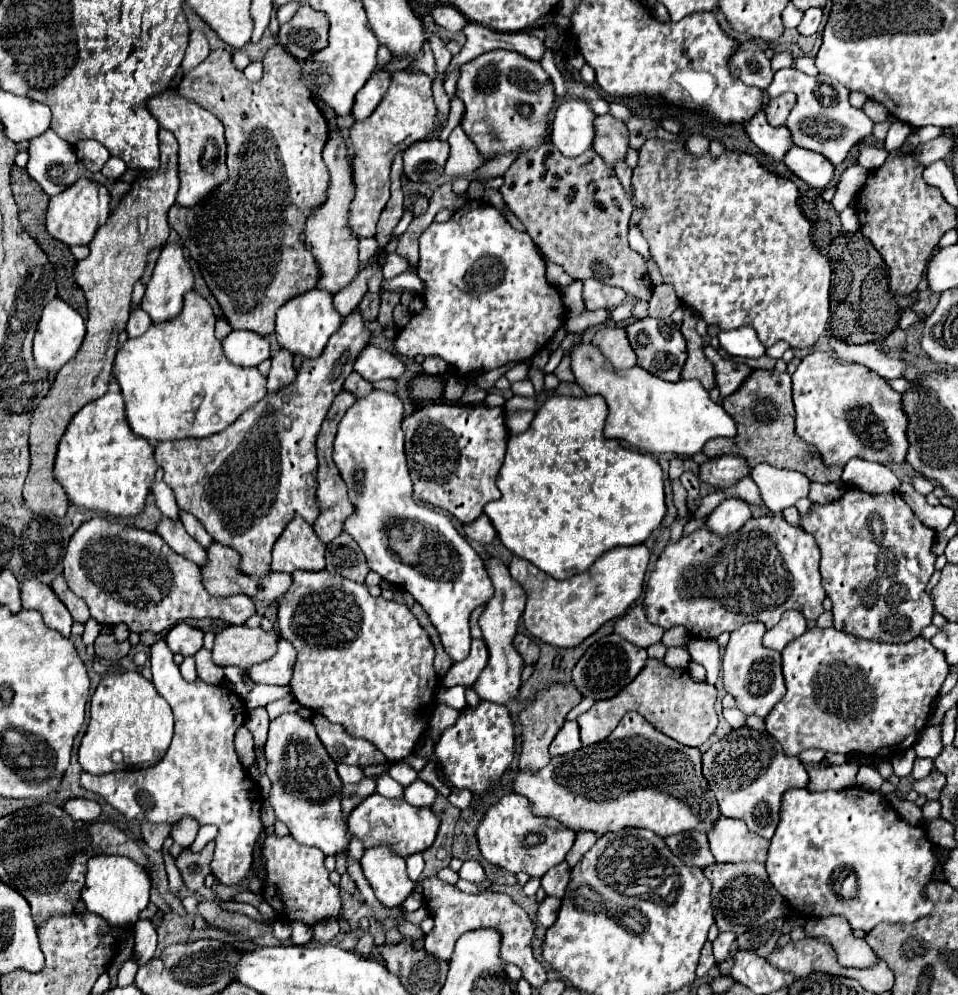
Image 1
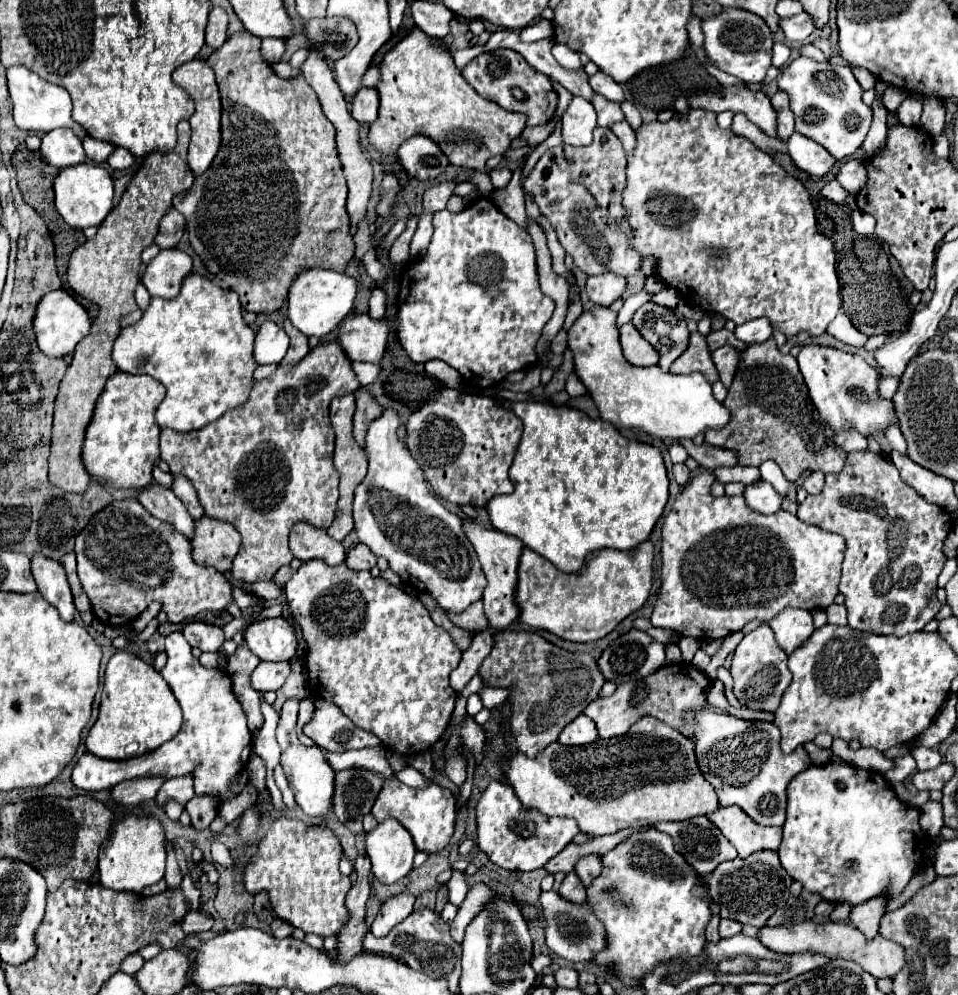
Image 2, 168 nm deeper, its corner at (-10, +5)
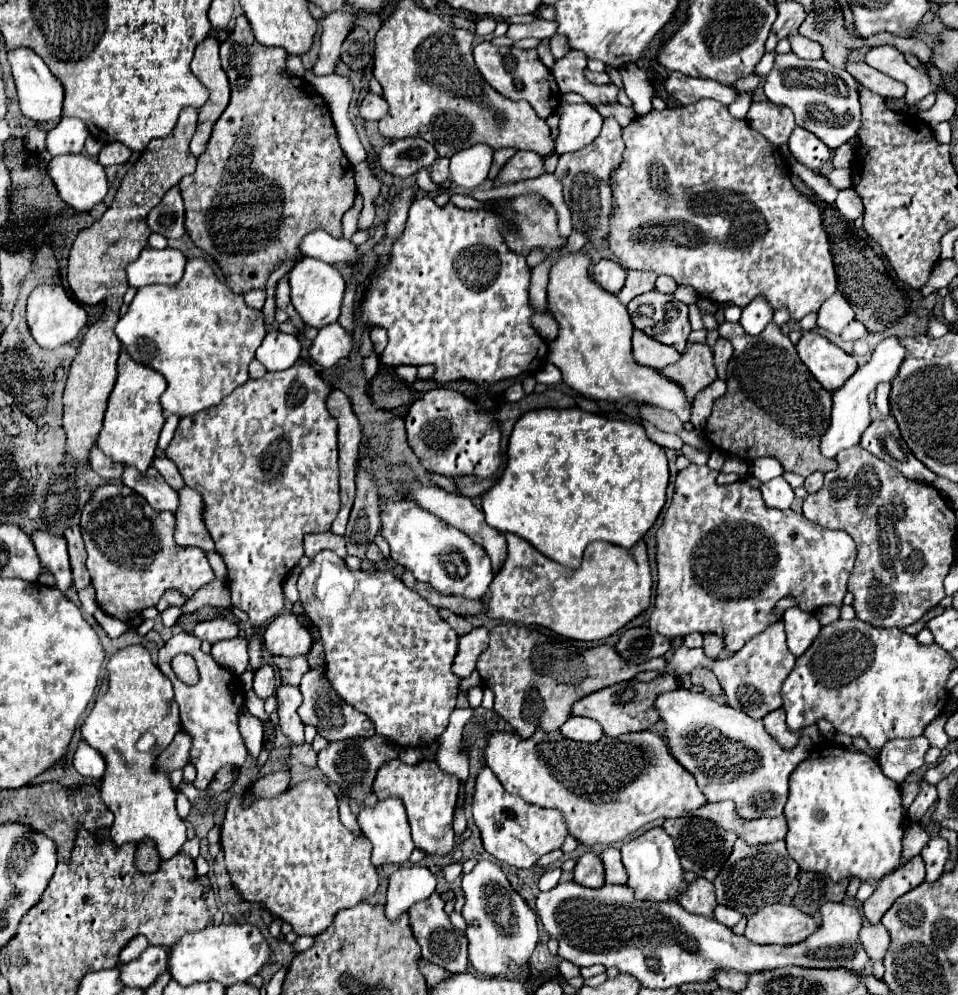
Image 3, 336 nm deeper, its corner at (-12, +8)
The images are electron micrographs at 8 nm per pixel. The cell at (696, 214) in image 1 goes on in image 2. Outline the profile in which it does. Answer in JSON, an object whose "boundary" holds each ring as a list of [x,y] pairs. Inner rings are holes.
{"boundary":[[[691,109],[687,117],[673,115],[667,123],[661,121],[649,121],[643,123],[635,135],[637,143],[631,153],[627,153],[627,185],[623,191],[623,207],[625,207],[625,219],[629,219],[629,225],[633,229],[633,249],[641,257],[653,257],[657,277],[665,281],[669,287],[677,289],[681,297],[687,297],[689,301],[697,303],[705,311],[721,313],[725,319],[735,321],[735,325],[747,323],[757,317],[767,317],[773,327],[779,327],[787,337],[797,335],[799,331],[807,329],[811,335],[825,333],[827,325],[837,317],[841,309],[841,297],[839,297],[839,279],[835,273],[835,247],[833,241],[827,239],[817,231],[815,221],[815,209],[811,205],[811,197],[801,181],[793,179],[783,171],[783,167],[767,153],[759,151],[747,137],[741,137],[733,133],[733,129],[719,129],[717,115],[713,111],[705,109]]]}

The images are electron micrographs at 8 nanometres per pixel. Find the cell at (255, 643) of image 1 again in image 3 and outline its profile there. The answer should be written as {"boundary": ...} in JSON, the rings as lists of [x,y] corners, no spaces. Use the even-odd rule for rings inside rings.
{"boundary":[[[285,612],[265,628],[263,644],[273,656],[303,656],[311,650],[311,632],[293,612]]]}

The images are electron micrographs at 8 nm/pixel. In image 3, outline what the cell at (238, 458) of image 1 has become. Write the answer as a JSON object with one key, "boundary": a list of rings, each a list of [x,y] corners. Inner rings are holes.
{"boundary":[[[299,358],[291,368],[281,370],[281,372],[267,372],[265,376],[257,378],[257,380],[247,380],[247,384],[239,386],[231,396],[227,396],[227,400],[223,400],[223,404],[219,404],[219,408],[209,408],[207,412],[199,412],[199,416],[187,416],[187,420],[179,420],[179,426],[173,434],[171,444],[167,446],[165,454],[167,458],[171,458],[179,472],[183,474],[183,480],[189,488],[197,490],[203,496],[205,502],[205,522],[207,522],[207,530],[211,532],[217,552],[221,554],[223,562],[227,564],[229,570],[229,590],[231,590],[231,600],[233,606],[247,612],[249,614],[249,622],[251,622],[251,630],[253,636],[247,640],[247,652],[249,652],[249,666],[253,670],[257,670],[261,666],[263,660],[263,644],[261,644],[261,626],[277,616],[283,608],[283,578],[297,566],[299,558],[303,556],[303,536],[311,534],[311,532],[329,532],[337,512],[339,512],[339,468],[337,468],[337,422],[333,420],[333,416],[327,412],[327,396],[333,390],[333,380],[323,378],[315,366],[305,360]]]}

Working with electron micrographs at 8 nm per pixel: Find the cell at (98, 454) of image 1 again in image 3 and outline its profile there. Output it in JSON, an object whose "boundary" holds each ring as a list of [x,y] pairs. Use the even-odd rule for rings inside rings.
{"boundary":[[[121,352],[119,356],[117,372],[117,382],[107,402],[107,412],[103,418],[103,428],[97,438],[97,448],[113,462],[119,462],[123,466],[135,466],[139,472],[147,472],[155,458],[157,438],[165,422],[159,398],[165,392],[167,382],[159,372],[135,364],[127,356],[127,352]]]}

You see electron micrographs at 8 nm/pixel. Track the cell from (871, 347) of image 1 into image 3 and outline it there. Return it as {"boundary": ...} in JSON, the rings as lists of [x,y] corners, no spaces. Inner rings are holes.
{"boundary":[[[839,292],[835,296],[831,296],[831,300],[827,300],[823,304],[823,308],[819,308],[819,312],[817,312],[817,326],[825,328],[833,334],[841,334],[843,328],[853,320],[855,320],[853,308]]]}

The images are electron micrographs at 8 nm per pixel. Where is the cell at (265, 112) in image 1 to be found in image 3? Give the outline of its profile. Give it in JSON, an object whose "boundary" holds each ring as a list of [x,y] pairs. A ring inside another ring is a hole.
{"boundary":[[[245,16],[237,18],[235,30],[221,44],[221,66],[229,78],[229,84],[231,84],[231,102],[229,102],[227,110],[221,114],[221,118],[217,120],[213,134],[211,134],[211,140],[207,144],[207,152],[203,152],[203,156],[199,156],[199,160],[197,160],[197,170],[179,182],[181,196],[185,200],[185,230],[189,232],[195,246],[205,250],[215,262],[219,262],[219,268],[225,274],[225,282],[235,294],[247,294],[249,290],[257,290],[257,288],[265,290],[269,274],[275,268],[279,268],[287,260],[295,260],[301,256],[299,244],[301,244],[303,236],[307,236],[309,232],[325,230],[333,238],[343,238],[341,218],[353,206],[353,200],[357,194],[355,180],[353,180],[353,166],[347,164],[347,158],[343,156],[343,150],[339,148],[337,134],[335,134],[335,128],[331,124],[331,116],[329,116],[329,108],[327,108],[325,100],[303,78],[287,76],[285,74],[285,60],[287,60],[287,52],[283,52],[283,48],[263,46],[263,44],[255,42],[251,36],[251,28],[247,24],[247,18]]]}

